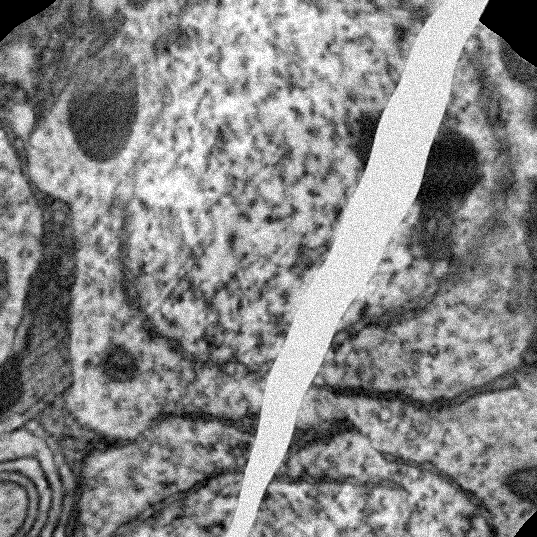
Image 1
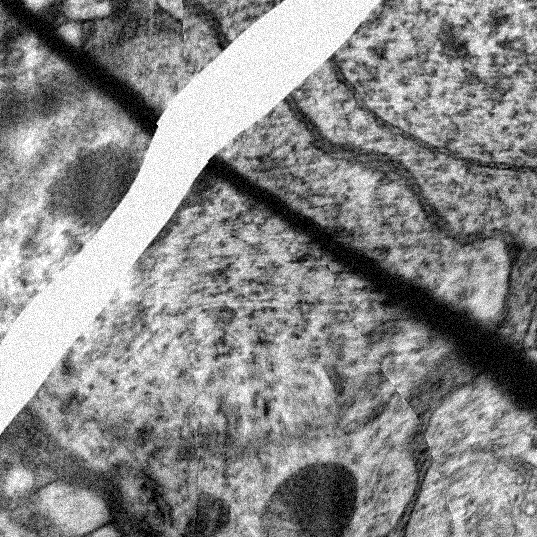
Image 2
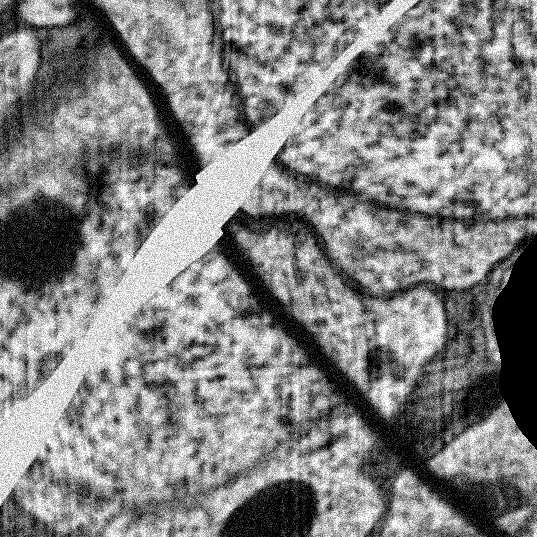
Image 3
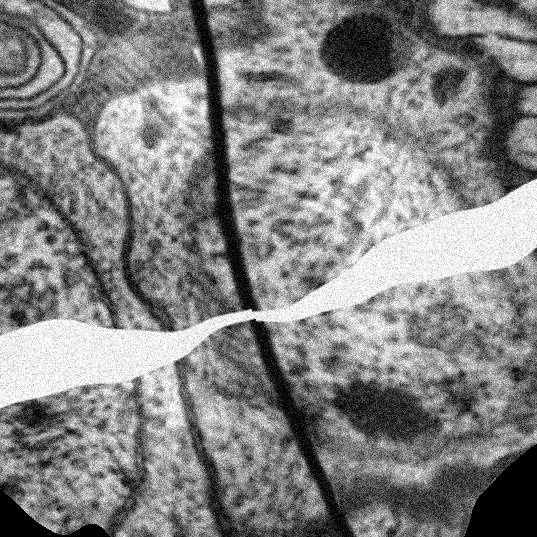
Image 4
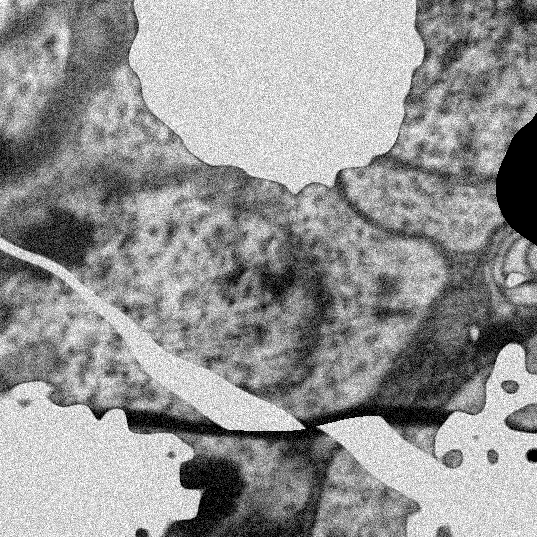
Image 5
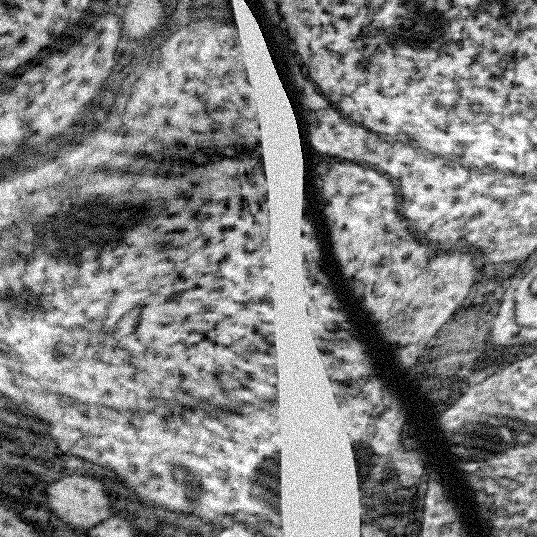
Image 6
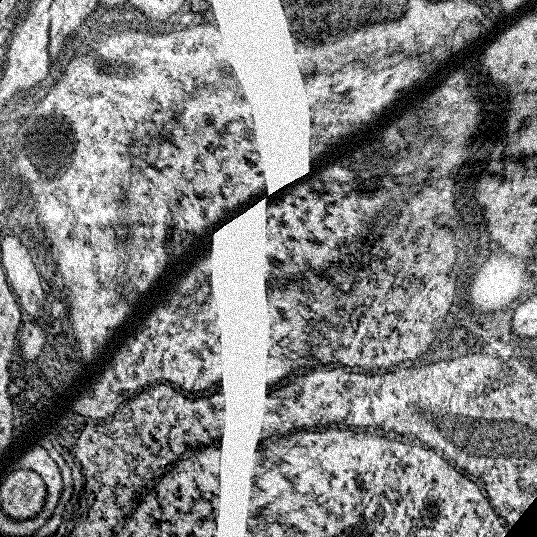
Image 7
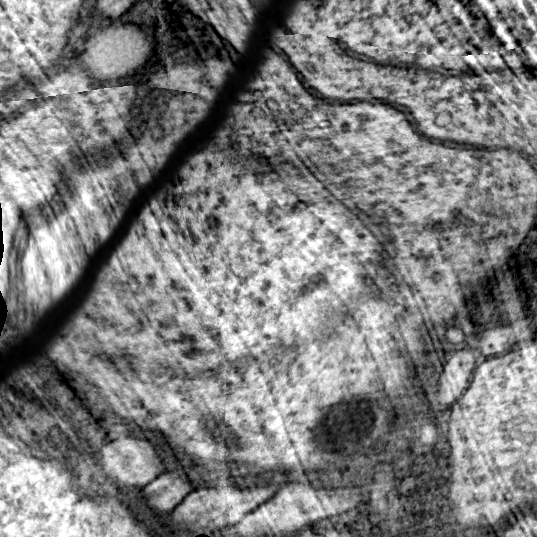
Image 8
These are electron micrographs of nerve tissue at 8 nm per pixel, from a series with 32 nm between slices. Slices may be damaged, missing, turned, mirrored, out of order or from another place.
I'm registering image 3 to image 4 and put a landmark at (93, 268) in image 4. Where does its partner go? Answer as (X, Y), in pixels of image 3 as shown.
(339, 188)

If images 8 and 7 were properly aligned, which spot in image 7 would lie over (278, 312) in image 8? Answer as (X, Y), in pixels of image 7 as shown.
(177, 193)

